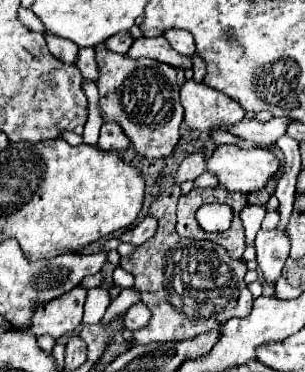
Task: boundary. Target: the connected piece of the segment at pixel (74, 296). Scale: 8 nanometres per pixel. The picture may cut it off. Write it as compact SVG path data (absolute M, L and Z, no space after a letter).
M77 287L57 301L49 301L49 305L41 305L33 315L33 329L31 333L49 333L51 337L61 337L65 333L73 333L81 325L83 317L83 303L87 297L87 289Z

